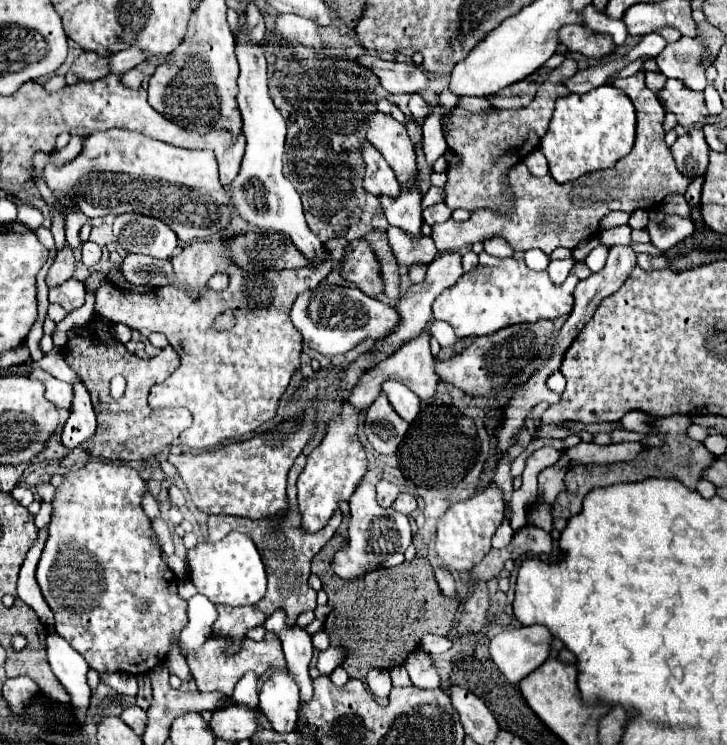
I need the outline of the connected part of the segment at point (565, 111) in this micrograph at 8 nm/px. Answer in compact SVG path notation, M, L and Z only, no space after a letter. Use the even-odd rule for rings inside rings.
M601 85L585 95L559 97L539 149L547 157L549 173L557 183L573 181L585 173L613 167L635 141L635 109L631 99L611 85Z

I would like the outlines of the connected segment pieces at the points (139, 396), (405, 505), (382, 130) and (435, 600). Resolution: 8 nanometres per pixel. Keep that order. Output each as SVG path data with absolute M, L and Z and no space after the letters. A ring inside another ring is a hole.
M95 316L87 325L67 331L69 341L63 349L63 357L91 393L91 401L97 413L97 431L79 447L91 457L117 463L149 461L192 424L192 415L185 408L151 409L147 405L149 389L155 383L163 383L179 367L179 355L173 347L165 347L161 355L153 359L141 359L129 353L125 345L111 335L111 324L108 319L96 319ZM117 373L127 379L127 391L121 399L111 399L109 381Z
M399 493L399 497L393 503L393 509L401 511L401 513L405 513L409 517L417 509L417 499L413 495L409 495L409 493Z
M375 111L369 117L367 139L383 153L399 183L409 183L413 179L417 173L417 155L403 123L395 121L391 115Z
M335 535L315 557L313 557L313 567L311 573L315 573L321 581L323 581L323 589L329 595L329 603L333 605L333 613L325 619L325 631L331 639L333 647L347 647L349 655L347 659L341 663L341 667L347 671L349 677L361 679L365 681L369 669L391 669L395 665L401 665L407 655L411 651L415 651L419 647L419 641L427 635L447 635L451 631L451 625L455 621L455 613L459 603L449 603L449 599L445 599L441 595L441 589L433 577L433 569L429 565L429 561L415 557L413 561L405 561L393 569L377 569L373 573L367 573L365 577L357 579L357 581L343 581L333 573L331 567L331 557L335 555L335 551L345 543L343 535ZM415 611L425 611L425 615L421 617L421 621L415 617Z

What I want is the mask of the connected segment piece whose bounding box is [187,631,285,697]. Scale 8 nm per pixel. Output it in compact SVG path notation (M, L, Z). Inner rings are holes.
M271 631L265 633L263 641L253 641L253 639L243 639L239 651L235 653L227 653L227 643L223 639L207 639L201 649L197 649L197 653L187 657L187 663L193 671L195 683L199 687L199 691L221 691L223 695L231 697L233 689L237 685L237 681L247 673L253 671L257 677L265 675L269 669L283 669L285 667L285 657L281 651L281 643L277 643L277 635L273 635Z

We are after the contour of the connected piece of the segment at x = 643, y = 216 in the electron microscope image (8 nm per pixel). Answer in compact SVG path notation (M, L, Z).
M637 209L637 211L631 213L627 225L629 225L631 229L645 229L647 223L649 223L649 215L647 215L647 211L645 211L645 209Z

